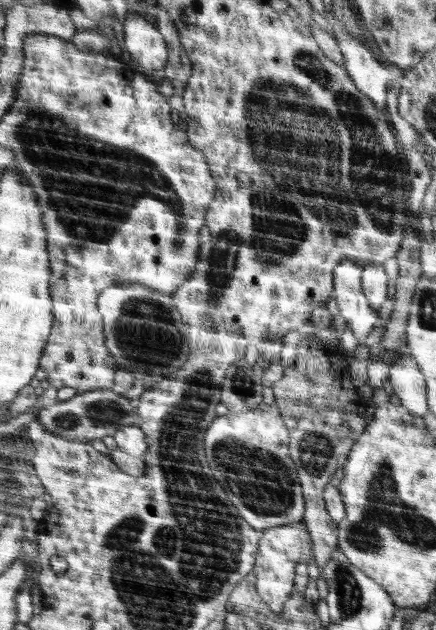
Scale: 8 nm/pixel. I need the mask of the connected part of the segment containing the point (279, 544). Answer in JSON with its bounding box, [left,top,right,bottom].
[254,523,315,613]

